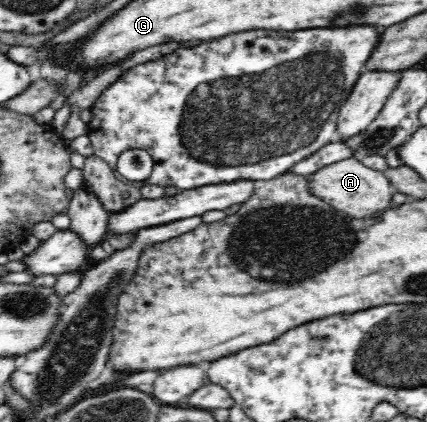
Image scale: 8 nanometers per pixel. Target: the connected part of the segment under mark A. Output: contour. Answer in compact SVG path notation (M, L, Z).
M349 157L305 175L305 179L307 179L309 193L321 198L323 202L331 204L333 208L347 212L353 218L365 218L365 216L373 216L375 212L381 212L389 206L389 200L393 196L392 184L383 174L384 171L370 169L361 161Z

